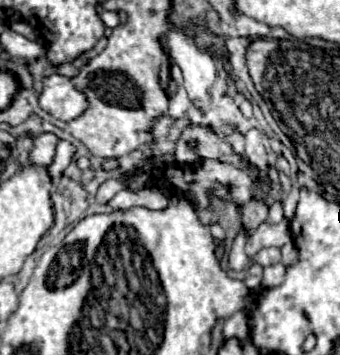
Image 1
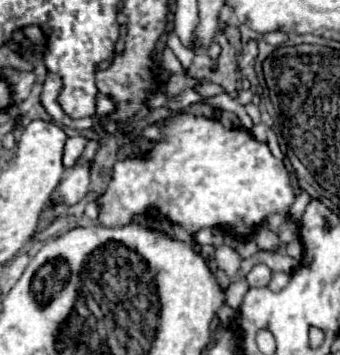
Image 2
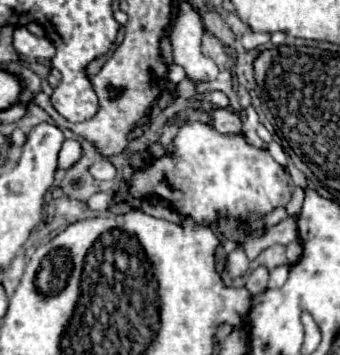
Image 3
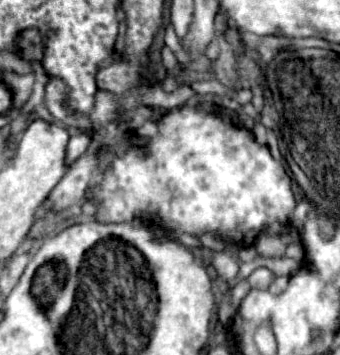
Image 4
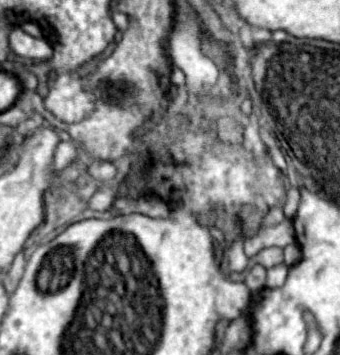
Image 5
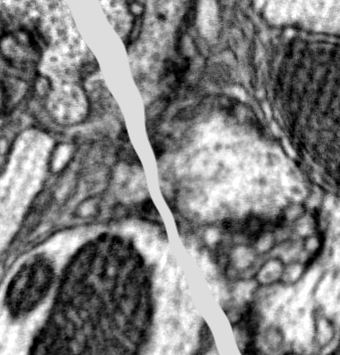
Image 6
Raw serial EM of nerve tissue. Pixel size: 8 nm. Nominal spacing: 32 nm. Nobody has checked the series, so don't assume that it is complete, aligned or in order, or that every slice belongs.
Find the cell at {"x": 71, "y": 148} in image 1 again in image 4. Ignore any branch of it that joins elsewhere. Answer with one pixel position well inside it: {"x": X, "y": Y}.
{"x": 78, "y": 146}

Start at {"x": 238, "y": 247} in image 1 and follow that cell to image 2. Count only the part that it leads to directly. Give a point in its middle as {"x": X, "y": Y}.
{"x": 229, "y": 261}

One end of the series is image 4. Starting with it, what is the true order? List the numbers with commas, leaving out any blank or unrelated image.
4, 2, 6, 3, 5, 1

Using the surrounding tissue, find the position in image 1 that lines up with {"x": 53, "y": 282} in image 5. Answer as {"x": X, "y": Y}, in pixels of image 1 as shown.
{"x": 60, "y": 281}

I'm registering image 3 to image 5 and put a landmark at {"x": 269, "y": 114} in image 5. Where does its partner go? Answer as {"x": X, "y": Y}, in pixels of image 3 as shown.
{"x": 268, "y": 113}

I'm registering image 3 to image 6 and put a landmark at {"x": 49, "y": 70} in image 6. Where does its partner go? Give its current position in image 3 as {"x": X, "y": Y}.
{"x": 62, "y": 64}

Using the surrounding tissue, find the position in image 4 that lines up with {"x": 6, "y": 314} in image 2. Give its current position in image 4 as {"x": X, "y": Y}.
{"x": 9, "y": 316}

